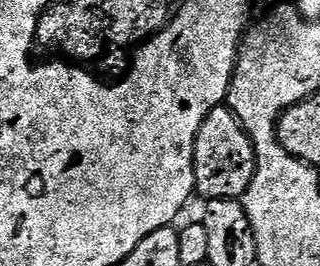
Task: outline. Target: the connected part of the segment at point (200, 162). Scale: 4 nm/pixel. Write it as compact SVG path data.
M228 107L213 109L194 135L194 191L206 201L241 198L254 178L254 148Z

